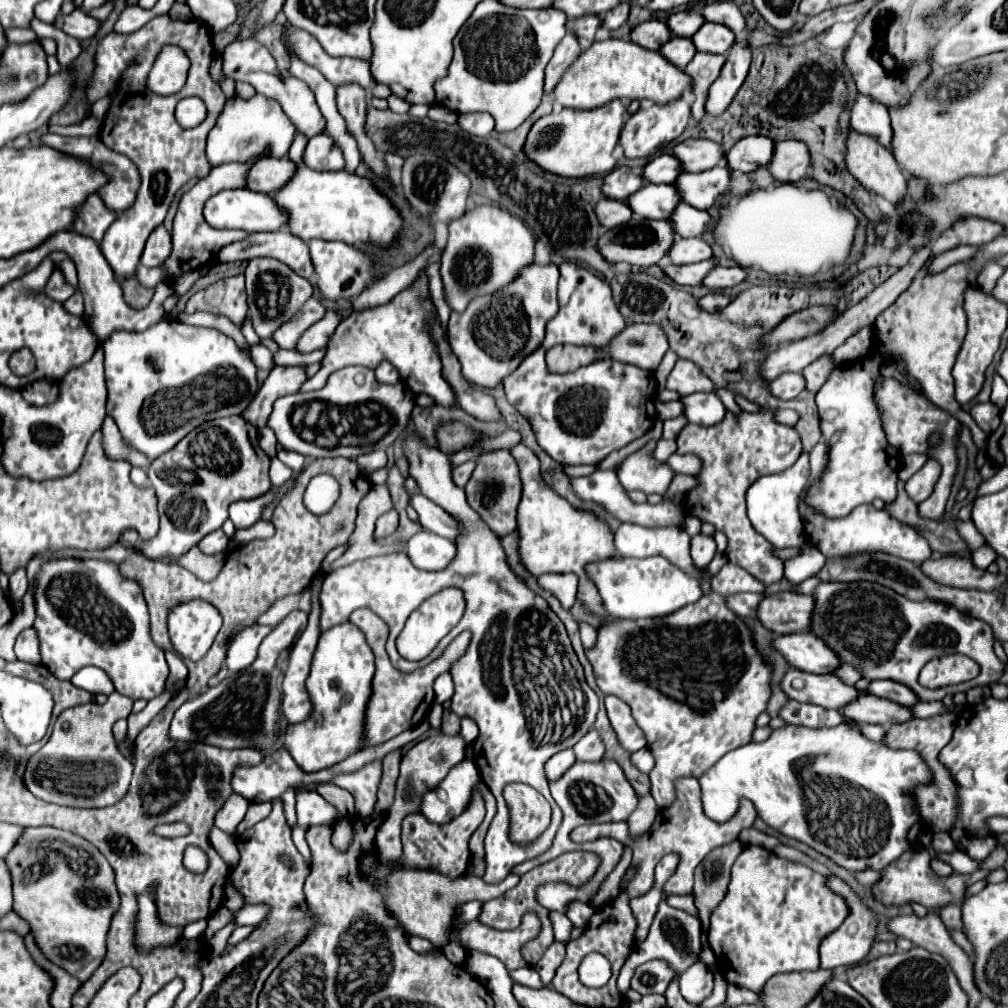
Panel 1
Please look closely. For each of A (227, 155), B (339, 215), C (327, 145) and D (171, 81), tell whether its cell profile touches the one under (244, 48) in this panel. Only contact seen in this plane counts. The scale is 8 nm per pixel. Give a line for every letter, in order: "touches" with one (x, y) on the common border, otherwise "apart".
A: touches (281, 109)
B: touches (304, 134)
C: touches (317, 134)
D: apart

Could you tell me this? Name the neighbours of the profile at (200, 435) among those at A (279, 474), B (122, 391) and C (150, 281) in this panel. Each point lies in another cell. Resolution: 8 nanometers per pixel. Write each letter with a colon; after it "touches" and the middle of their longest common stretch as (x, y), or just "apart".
A: touches (268, 474)
B: touches (191, 431)
C: apart

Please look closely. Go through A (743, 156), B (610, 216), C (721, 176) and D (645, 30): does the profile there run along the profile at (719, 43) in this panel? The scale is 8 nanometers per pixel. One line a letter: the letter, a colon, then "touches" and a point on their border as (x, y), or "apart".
A: apart
B: apart
C: apart
D: apart

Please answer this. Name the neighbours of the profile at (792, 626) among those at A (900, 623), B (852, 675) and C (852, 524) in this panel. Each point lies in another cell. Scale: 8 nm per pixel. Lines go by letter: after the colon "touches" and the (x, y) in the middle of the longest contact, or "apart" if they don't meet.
A: touches (812, 611)
B: apart
C: apart

